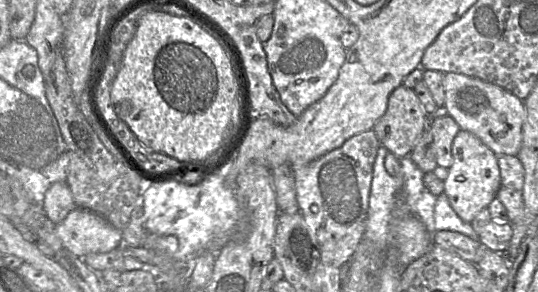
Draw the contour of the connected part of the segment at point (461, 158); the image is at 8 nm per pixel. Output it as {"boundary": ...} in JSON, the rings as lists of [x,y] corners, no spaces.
{"boundary":[[[460,129],[452,144],[453,164],[444,181],[444,193],[456,214],[466,222],[488,207],[501,186],[498,156],[473,133]]]}

